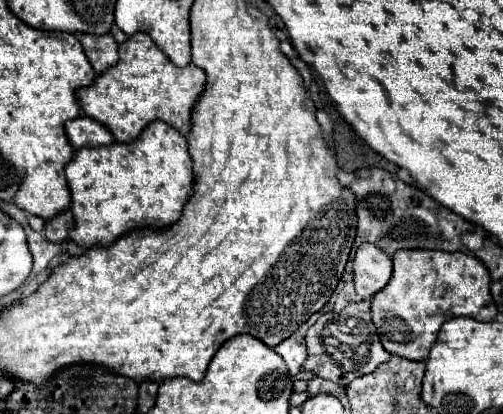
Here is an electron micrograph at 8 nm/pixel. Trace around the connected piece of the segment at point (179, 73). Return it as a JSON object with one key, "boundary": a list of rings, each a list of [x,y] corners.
{"boundary":[[[136,33],[118,45],[118,63],[96,75],[92,85],[76,89],[76,99],[82,113],[102,123],[118,143],[130,143],[154,119],[162,119],[186,135],[190,129],[190,111],[204,83],[206,73],[200,67],[192,63],[176,67],[148,33]]]}

